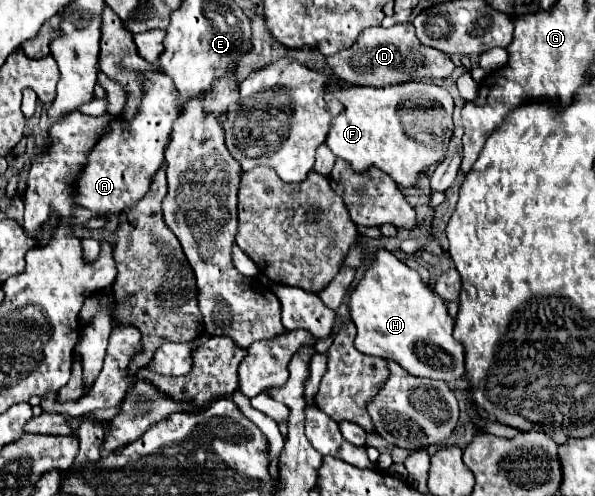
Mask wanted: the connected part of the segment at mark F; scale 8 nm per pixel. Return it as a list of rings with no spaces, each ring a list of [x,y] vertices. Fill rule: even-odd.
[[[420,81],[386,86],[386,88],[344,86],[340,90],[330,90],[326,94],[326,100],[334,100],[334,98],[344,104],[344,110],[330,122],[326,144],[334,152],[334,156],[350,162],[356,172],[376,166],[382,172],[390,174],[396,184],[412,186],[418,174],[422,174],[426,168],[430,168],[432,164],[438,164],[444,158],[454,130],[454,124],[452,124],[454,100],[443,87]]]

